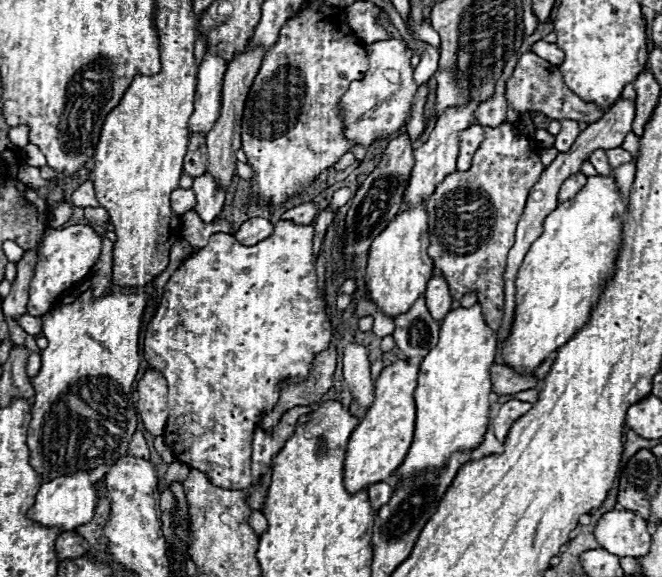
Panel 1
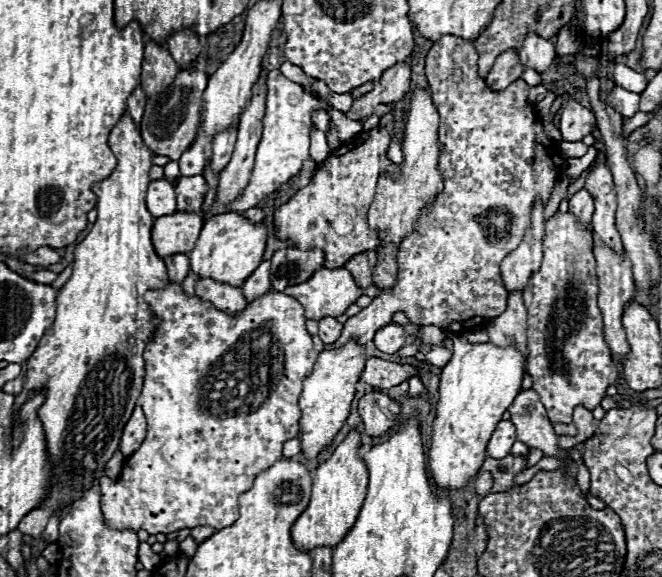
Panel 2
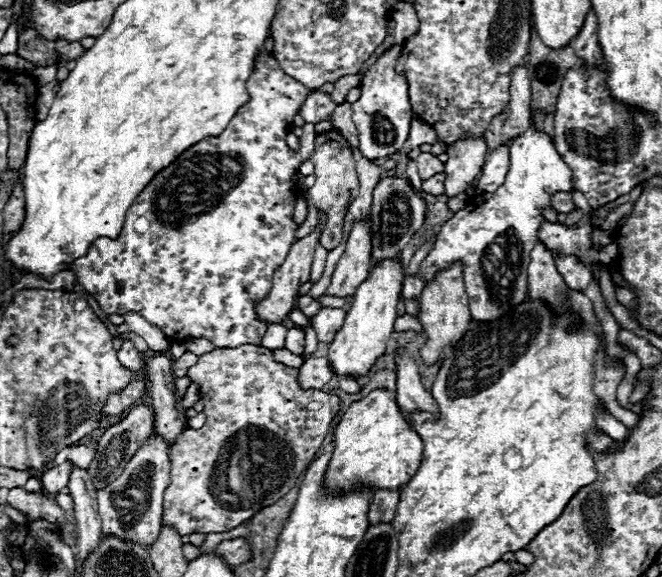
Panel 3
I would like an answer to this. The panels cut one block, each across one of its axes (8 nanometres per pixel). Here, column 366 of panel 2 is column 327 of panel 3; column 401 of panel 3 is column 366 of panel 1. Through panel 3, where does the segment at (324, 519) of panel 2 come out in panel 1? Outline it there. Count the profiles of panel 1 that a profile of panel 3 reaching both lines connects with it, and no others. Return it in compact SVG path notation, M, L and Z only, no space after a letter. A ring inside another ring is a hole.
M398 360L382 370L374 382L374 400L366 416L358 422L348 440L346 464L344 464L344 486L348 494L356 494L370 484L390 478L402 464L414 436L414 384L418 376L418 362Z

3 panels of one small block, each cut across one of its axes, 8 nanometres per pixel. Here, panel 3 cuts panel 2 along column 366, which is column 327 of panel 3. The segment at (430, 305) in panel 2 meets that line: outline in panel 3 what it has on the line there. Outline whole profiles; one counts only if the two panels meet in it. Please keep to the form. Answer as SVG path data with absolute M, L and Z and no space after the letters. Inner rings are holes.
M320 308L320 312L312 318L312 328L320 342L332 342L336 332L342 328L346 318L346 310L338 308Z

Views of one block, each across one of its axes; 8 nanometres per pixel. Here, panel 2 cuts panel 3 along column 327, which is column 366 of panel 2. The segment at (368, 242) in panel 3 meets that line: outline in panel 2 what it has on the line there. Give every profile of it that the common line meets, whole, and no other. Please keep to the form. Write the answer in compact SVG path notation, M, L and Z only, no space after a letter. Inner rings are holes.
M322 268L322 270L316 270L310 280L306 280L302 284L288 286L284 290L284 294L294 296L304 306L304 316L306 318L320 320L322 316L340 316L340 314L344 314L346 308L350 304L354 304L358 300L358 296L362 296L362 294L366 294L370 298L376 298L376 296L380 296L380 290L374 284L366 290L360 290L358 284L354 282L352 274L346 268Z

